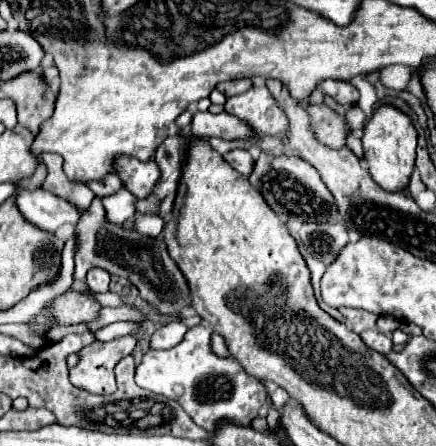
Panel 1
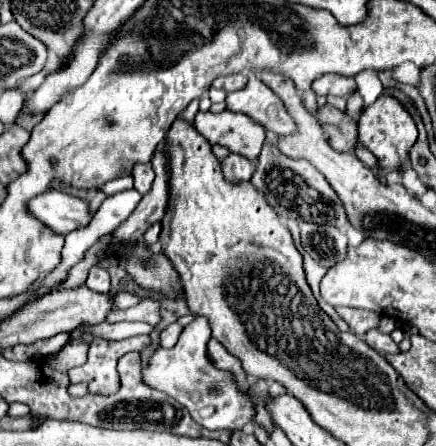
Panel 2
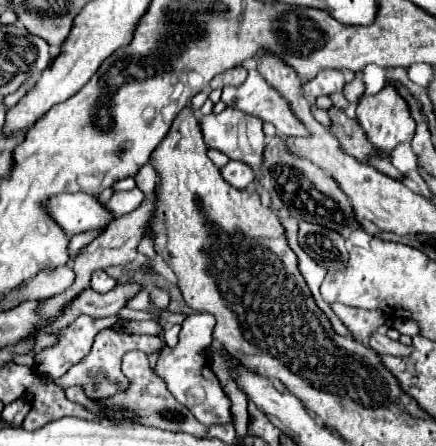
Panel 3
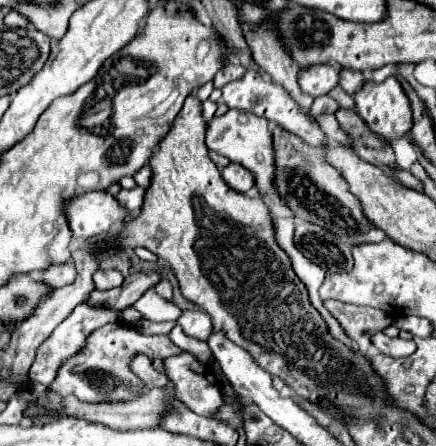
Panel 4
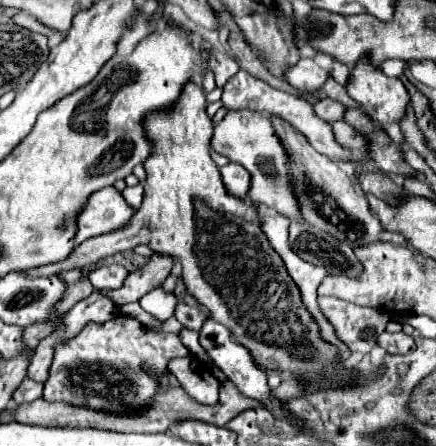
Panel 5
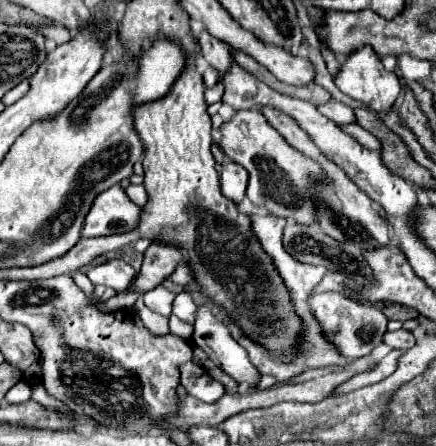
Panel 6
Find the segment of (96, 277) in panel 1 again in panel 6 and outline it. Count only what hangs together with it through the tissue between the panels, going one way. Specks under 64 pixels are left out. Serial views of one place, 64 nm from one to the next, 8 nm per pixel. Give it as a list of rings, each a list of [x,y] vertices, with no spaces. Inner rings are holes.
[[[108,260],[104,264],[90,268],[86,274],[92,280],[92,284],[110,286],[116,292],[124,292],[126,288],[132,288],[132,284],[138,276],[136,270],[130,264],[126,264],[124,260]]]

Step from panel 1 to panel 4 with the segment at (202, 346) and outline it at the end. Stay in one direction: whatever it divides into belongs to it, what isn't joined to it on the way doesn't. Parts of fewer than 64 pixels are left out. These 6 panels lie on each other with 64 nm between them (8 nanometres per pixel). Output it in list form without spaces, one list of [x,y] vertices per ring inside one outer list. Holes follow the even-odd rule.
[[[184,310],[180,314],[178,322],[182,324],[182,328],[188,336],[194,336],[194,338],[200,338],[200,340],[206,340],[208,332],[212,330],[210,316],[202,310]],[[190,352],[166,358],[164,368],[176,386],[178,400],[184,402],[192,412],[210,418],[212,412],[222,404],[218,380]]]

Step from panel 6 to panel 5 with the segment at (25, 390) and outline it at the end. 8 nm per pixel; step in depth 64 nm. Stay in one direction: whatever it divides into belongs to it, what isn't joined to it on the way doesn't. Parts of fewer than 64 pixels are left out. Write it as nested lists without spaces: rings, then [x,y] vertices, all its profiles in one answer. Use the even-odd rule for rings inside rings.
[[[24,378],[24,382],[12,394],[12,400],[16,404],[22,404],[22,402],[32,402],[32,400],[36,400],[40,396],[42,396],[42,384],[38,384],[38,382],[30,380],[30,378]]]

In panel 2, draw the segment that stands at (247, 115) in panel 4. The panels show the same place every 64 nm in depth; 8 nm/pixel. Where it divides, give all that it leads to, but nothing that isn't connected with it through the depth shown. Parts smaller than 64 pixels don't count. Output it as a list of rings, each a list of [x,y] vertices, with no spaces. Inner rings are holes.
[[[198,112],[194,118],[196,130],[214,146],[220,144],[232,154],[240,154],[252,162],[258,160],[258,150],[262,150],[264,128],[240,112]]]

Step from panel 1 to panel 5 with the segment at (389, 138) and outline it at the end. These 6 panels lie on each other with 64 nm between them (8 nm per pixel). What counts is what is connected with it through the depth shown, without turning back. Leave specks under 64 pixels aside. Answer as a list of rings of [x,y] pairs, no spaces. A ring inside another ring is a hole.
[[[368,56],[360,58],[354,68],[348,74],[348,82],[346,82],[346,92],[350,98],[354,98],[362,110],[368,112],[368,116],[380,126],[384,128],[390,122],[400,122],[400,118],[404,116],[404,110],[410,102],[410,96],[404,88],[404,84],[400,82],[400,78],[390,78],[386,76],[378,66],[374,66],[370,62]]]

